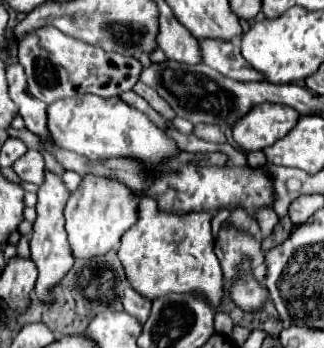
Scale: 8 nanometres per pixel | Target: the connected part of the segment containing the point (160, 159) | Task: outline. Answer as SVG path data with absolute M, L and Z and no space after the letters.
M83 94L83 98L63 98L53 102L47 108L47 126L51 138L61 148L83 154L89 160L131 156L147 168L159 168L169 156L179 154L179 148L165 132L161 132L143 112L125 104L119 96L99 98Z

